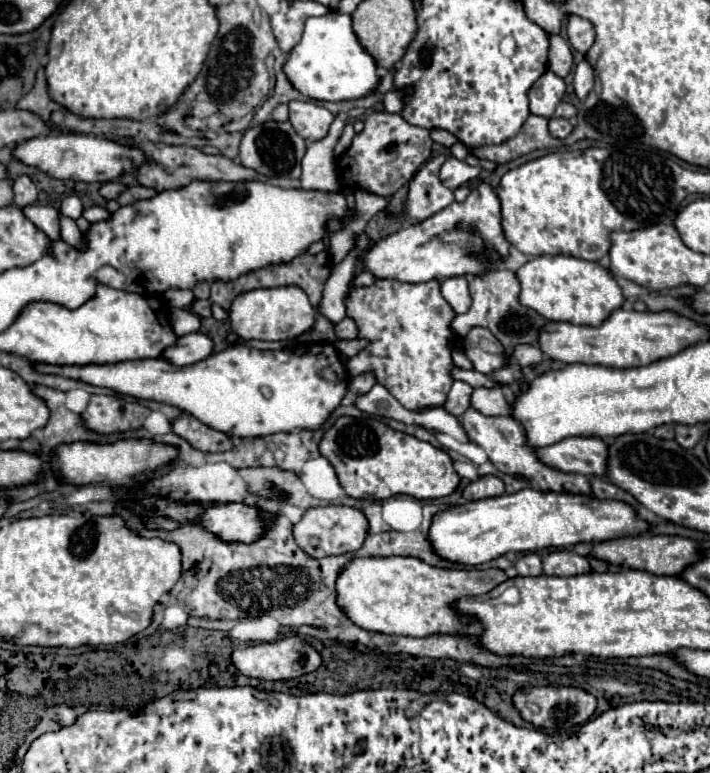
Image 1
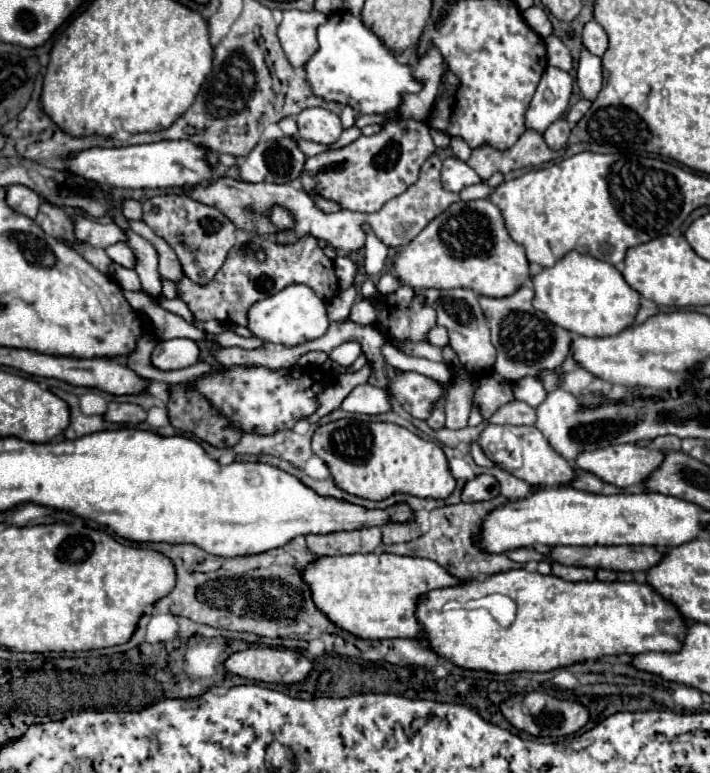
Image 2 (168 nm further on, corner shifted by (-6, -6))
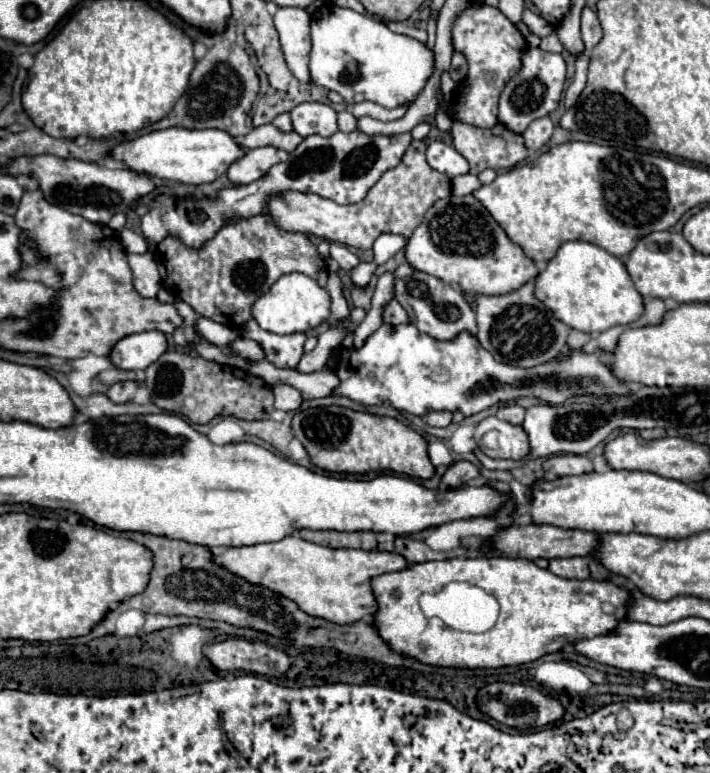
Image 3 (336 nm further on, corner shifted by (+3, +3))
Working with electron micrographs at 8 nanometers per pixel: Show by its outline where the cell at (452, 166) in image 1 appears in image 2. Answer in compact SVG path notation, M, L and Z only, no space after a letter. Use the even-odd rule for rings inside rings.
M458 157L444 159L444 163L442 163L442 183L444 183L444 189L458 193L464 187L476 185L480 181L482 179L478 177L478 173L472 167L468 167L464 161L460 161Z

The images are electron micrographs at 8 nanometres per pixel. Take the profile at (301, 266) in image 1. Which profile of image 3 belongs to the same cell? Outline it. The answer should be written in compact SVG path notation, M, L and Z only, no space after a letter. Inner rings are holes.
M259 214L249 220L237 220L209 240L201 250L189 250L179 240L167 238L157 244L157 264L163 286L187 302L195 312L215 322L241 328L251 320L251 304L267 292L283 274L301 272L313 280L323 280L325 260L305 234L289 234L273 226Z

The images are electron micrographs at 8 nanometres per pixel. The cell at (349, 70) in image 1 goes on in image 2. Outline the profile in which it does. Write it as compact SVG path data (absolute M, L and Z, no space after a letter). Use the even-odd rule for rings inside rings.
M340 11L328 17L318 29L320 49L306 63L306 77L314 95L326 101L338 101L364 113L388 113L402 105L404 93L418 93L422 81L414 79L410 65L398 61L398 57L362 23L360 17L352 17L348 11Z

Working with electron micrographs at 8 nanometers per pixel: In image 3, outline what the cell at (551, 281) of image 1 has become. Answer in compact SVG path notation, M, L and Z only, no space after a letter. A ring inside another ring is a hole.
M565 242L535 278L535 298L569 328L597 334L617 324L631 324L643 314L643 298L635 290L621 258L589 242Z

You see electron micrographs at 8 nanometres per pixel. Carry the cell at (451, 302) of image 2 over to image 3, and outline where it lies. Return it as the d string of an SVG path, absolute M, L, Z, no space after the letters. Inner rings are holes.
M413 272L411 276L401 278L395 284L395 298L409 312L413 324L421 332L429 334L435 340L449 342L449 340L457 338L461 332L469 332L471 336L477 334L475 312L471 310L471 304L465 300L463 292L455 286L445 284L443 280L439 280L435 276L429 276L429 274L423 274L423 272Z

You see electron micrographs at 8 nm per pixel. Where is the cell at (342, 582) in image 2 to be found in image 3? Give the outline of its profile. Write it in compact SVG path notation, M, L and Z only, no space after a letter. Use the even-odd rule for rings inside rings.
M293 536L269 544L217 550L215 564L223 564L223 568L253 584L263 584L275 592L281 592L283 596L295 600L307 614L335 624L353 624L365 614L375 616L379 604L375 600L371 580L387 572L409 568L407 558L395 552L327 548Z

